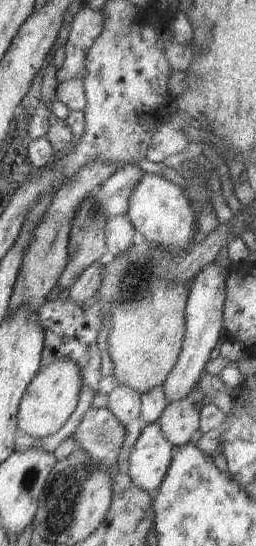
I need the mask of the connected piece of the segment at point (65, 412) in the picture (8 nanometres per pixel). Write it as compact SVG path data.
M57 358L49 366L42 367L27 386L17 410L18 428L33 438L43 438L59 432L77 408L81 392L81 370L71 358Z

